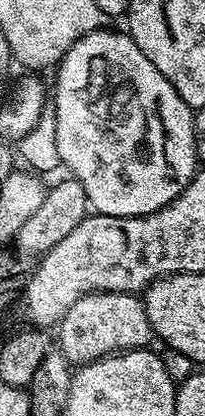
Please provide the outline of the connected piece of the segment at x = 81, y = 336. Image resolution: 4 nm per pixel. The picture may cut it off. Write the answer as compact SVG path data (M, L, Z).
M91 293L66 311L58 326L58 351L73 366L86 365L114 353L151 346L154 334L143 300L134 293Z

